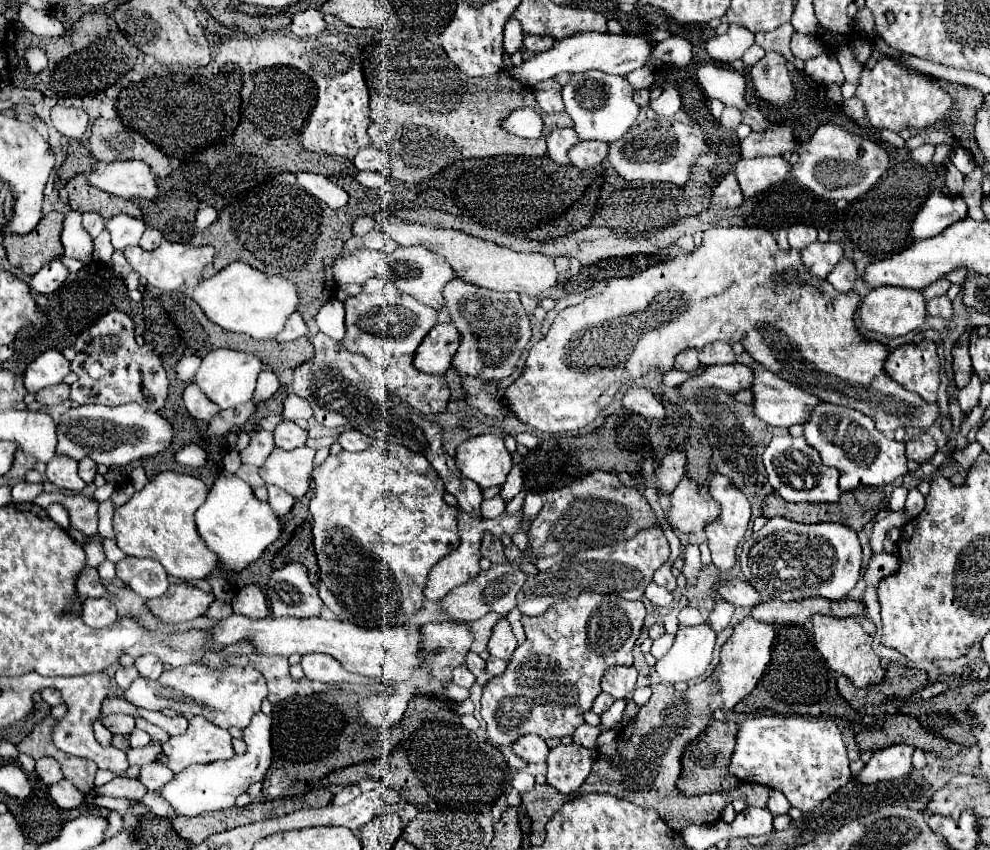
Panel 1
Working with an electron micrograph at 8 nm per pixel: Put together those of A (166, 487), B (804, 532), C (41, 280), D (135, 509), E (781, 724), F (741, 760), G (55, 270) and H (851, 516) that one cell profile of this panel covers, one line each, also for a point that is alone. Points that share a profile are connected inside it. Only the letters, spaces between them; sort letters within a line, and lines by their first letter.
A D
B
C G
E F
H

